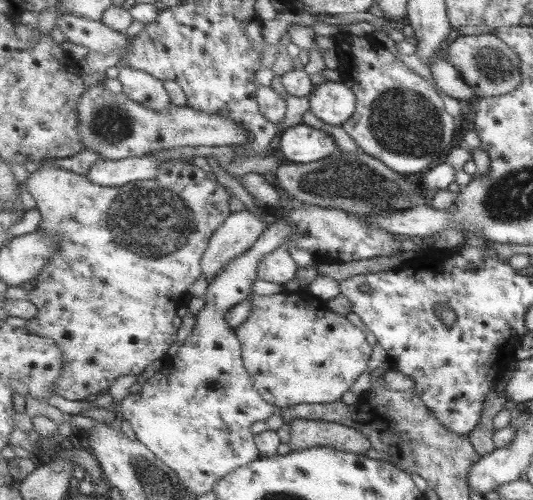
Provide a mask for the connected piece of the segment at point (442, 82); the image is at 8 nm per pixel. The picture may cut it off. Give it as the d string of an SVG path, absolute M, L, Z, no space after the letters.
M435 57L428 65L437 85L446 95L457 100L473 99L477 95L477 90L465 80L463 72L451 60Z

